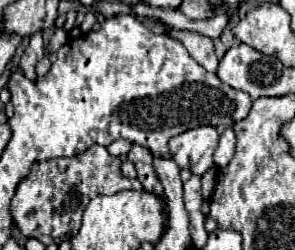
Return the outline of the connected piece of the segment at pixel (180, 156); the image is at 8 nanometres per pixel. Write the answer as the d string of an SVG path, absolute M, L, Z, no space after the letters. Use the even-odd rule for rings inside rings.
M211 125L189 129L169 141L173 161L179 169L189 169L193 175L203 175L213 163L213 151L219 143L219 133Z

